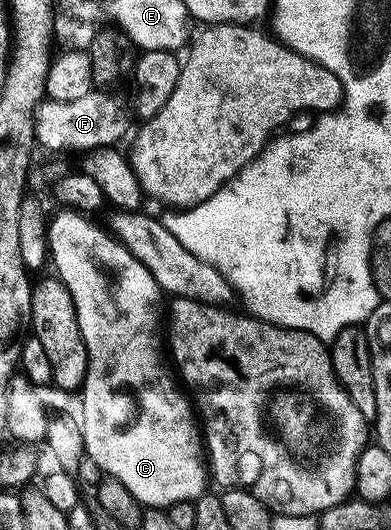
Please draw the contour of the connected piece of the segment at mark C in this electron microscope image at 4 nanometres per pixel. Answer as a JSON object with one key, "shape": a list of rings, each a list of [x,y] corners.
{"shape":[[[62,207],[57,211],[59,213],[48,221],[48,253],[58,272],[55,273],[57,280],[63,281],[72,295],[78,326],[86,344],[86,378],[80,390],[85,456],[96,459],[105,476],[120,479],[143,507],[195,502],[208,489],[208,458],[191,398],[174,386],[175,374],[170,374],[162,362],[164,333],[158,328],[164,325],[164,293],[144,263],[138,262],[116,236],[105,229],[106,234],[100,226],[90,222],[93,220],[87,214],[77,209]]]}

